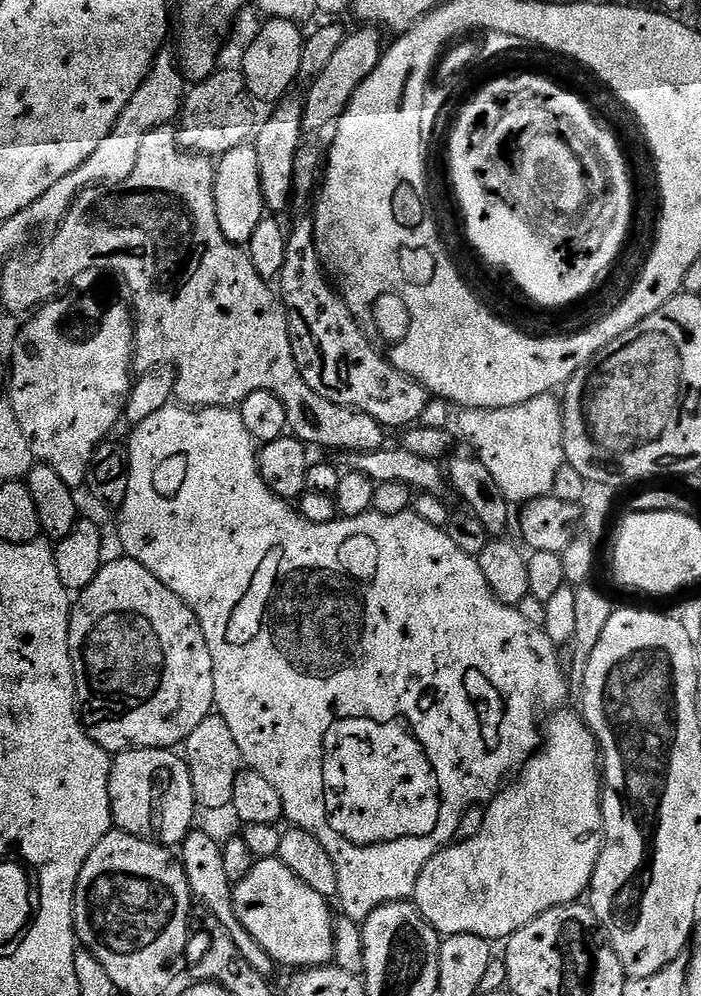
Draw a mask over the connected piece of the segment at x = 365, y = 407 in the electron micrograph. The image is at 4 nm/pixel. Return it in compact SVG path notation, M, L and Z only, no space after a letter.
M305 218L305 220L298 221L288 232L286 262L278 277L278 295L284 311L288 313L288 333L292 339L294 362L306 386L310 386L314 394L326 398L326 402L353 408L362 414L370 414L370 418L374 418L388 430L392 428L407 430L419 425L422 410L426 409L430 399L428 389L396 369L379 347L372 348L373 341L369 333L365 332L360 327L360 323L352 317L344 297L330 283L324 271L324 265L320 263L311 219Z

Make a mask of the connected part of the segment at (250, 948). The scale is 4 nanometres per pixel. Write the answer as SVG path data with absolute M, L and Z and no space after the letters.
M199 830L189 832L183 844L179 845L178 859L184 866L186 882L192 891L192 899L197 905L202 906L203 911L213 916L223 926L226 934L230 934L230 942L234 942L238 954L242 954L242 958L246 958L246 962L250 962L250 966L254 966L258 974L271 977L272 971L277 971L278 966L272 961L270 954L266 954L266 950L262 950L262 946L258 946L258 942L250 938L246 926L238 922L238 914L234 910L232 901L234 881L226 874L226 865L222 859L223 853L224 849L219 839L216 841L210 833L199 832Z

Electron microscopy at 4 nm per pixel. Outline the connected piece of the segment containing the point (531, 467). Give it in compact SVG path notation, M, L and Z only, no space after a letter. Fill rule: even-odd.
M555 393L516 407L461 409L454 424L510 504L525 504L551 493L554 477L566 462L563 405Z

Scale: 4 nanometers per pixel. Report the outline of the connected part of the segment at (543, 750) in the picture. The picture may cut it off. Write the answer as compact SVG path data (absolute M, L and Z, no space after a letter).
M557 710L547 717L546 727L542 732L542 743L536 749L536 753L525 762L524 767L520 769L515 779L507 786L501 787L500 791L488 801L484 808L484 825L482 830L478 830L478 834L474 834L474 838L449 844L437 856L430 858L430 862L426 862L426 866L416 883L414 903L416 909L424 915L424 921L435 932L439 932L441 937L453 936L454 934L474 934L475 936L480 936L483 940L493 942L499 942L500 940L500 942L504 942L518 930L522 930L522 926L534 922L534 918L538 918L542 914L546 914L546 910L561 908L567 904L575 904L583 897L580 896L583 892L585 895L591 889L592 875L598 866L598 858L604 849L604 815L600 805L602 757L600 748L596 745L594 734L588 728L583 715L579 711L564 711Z

